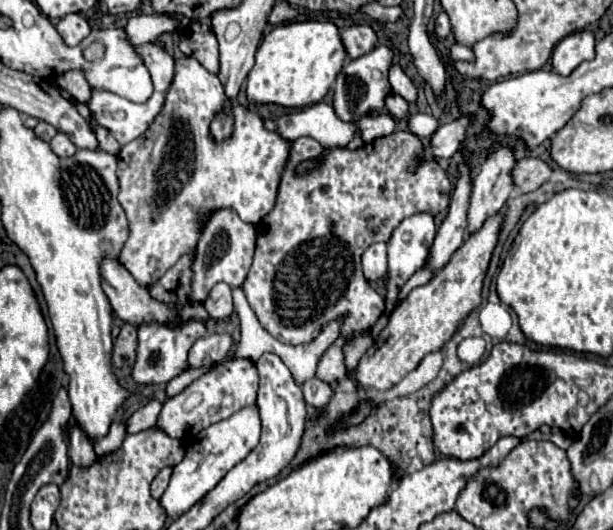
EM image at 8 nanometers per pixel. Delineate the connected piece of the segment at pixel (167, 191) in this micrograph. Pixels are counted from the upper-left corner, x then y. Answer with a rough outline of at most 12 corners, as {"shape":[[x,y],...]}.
{"shape":[[175,59],[163,111],[119,153],[129,237],[151,289],[201,235],[199,213],[257,225],[291,141]]}

